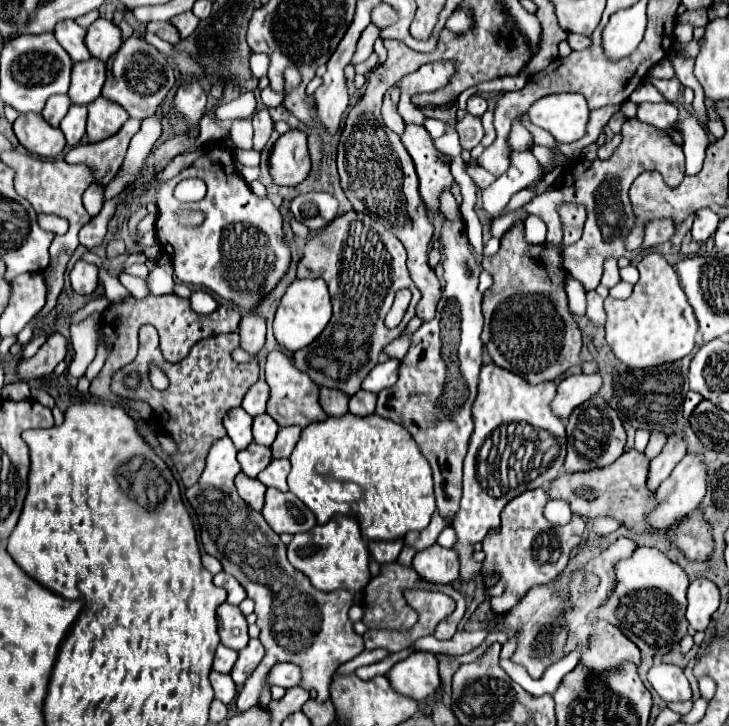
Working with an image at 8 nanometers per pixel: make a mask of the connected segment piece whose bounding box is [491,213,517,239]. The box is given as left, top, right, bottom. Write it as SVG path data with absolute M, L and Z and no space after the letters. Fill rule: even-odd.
M509 213L509 215L505 215L505 217L493 219L493 223L491 223L491 235L499 239L499 237L515 223L515 219L517 219L517 213Z

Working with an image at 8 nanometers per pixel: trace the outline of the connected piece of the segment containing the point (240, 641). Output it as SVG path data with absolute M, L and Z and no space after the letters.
M223 603L217 609L217 625L219 625L219 637L223 645L235 651L241 651L247 645L249 641L247 621L245 615L239 611L239 607Z

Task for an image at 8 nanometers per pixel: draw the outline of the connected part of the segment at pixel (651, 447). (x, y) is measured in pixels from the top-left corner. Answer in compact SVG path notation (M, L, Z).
M653 431L653 433L651 433L651 439L649 439L649 445L647 445L647 449L645 449L645 455L647 455L649 459L653 459L655 455L659 455L659 451L663 449L665 443L667 443L667 435L661 433L661 431Z

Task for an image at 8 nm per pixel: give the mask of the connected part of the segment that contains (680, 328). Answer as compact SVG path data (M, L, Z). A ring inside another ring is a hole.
M659 253L645 255L637 263L637 269L641 277L629 299L605 299L607 343L611 345L615 357L631 369L645 369L689 355L695 347L697 319L683 289L679 287L677 273Z

